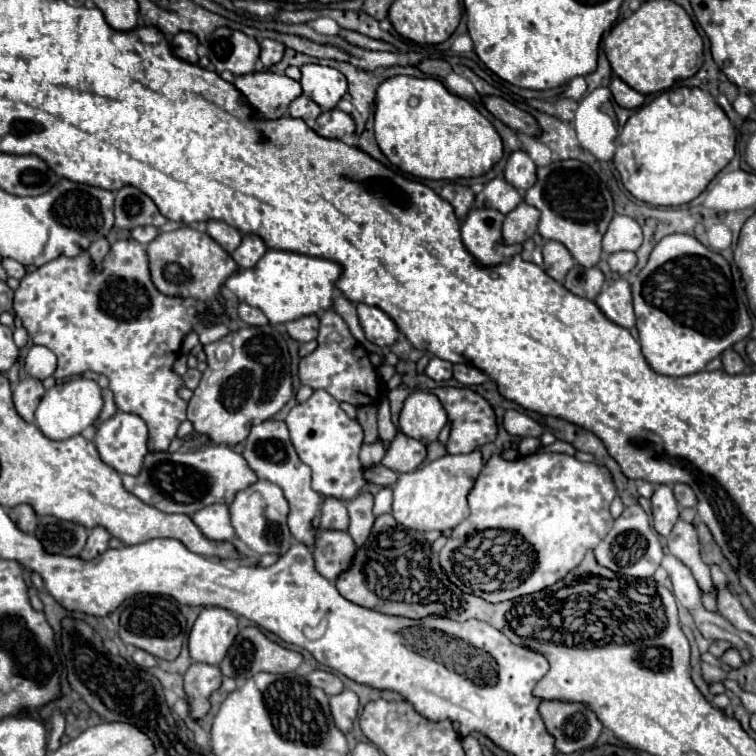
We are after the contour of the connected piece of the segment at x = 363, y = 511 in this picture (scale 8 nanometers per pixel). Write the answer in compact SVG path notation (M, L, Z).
M362 492L360 496L356 496L354 500L350 500L346 504L348 516L350 516L348 534L352 536L356 546L364 544L364 538L368 538L372 522L376 520L376 516L372 514L372 500L374 500L374 496L370 492Z

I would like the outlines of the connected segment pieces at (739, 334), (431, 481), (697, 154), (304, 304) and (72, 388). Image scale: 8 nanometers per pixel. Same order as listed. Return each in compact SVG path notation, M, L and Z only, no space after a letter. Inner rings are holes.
M670 234L654 246L648 264L640 270L632 284L632 294L642 354L652 370L664 376L688 376L702 372L710 360L718 358L734 342L744 340L752 330L746 306L736 300L728 262L690 234Z
M478 450L472 454L452 456L446 454L426 466L400 474L394 484L394 504L392 516L412 530L430 532L430 530L446 530L458 526L468 514L468 492L474 488L474 482L482 470L482 456Z
M678 86L662 92L628 118L624 130L616 138L614 166L620 172L620 180L626 190L638 200L652 206L682 206L694 200L708 186L708 182L734 158L734 144L734 128L718 102L700 88Z
M268 248L268 252L252 268L238 268L232 276L228 276L224 286L232 290L240 302L260 308L272 324L278 324L328 310L332 306L336 280L340 274L342 270L336 262Z
M70 378L62 384L56 384L44 394L36 410L36 426L50 440L66 440L66 438L78 436L88 426L92 426L100 418L100 410L102 410L100 386L88 378Z

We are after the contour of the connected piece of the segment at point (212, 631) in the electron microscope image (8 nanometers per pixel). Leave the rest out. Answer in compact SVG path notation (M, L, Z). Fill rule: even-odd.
M204 608L188 636L188 650L194 662L220 664L238 634L238 618L224 608Z

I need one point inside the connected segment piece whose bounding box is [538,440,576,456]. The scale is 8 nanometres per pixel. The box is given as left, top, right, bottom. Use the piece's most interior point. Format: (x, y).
(558, 446)

